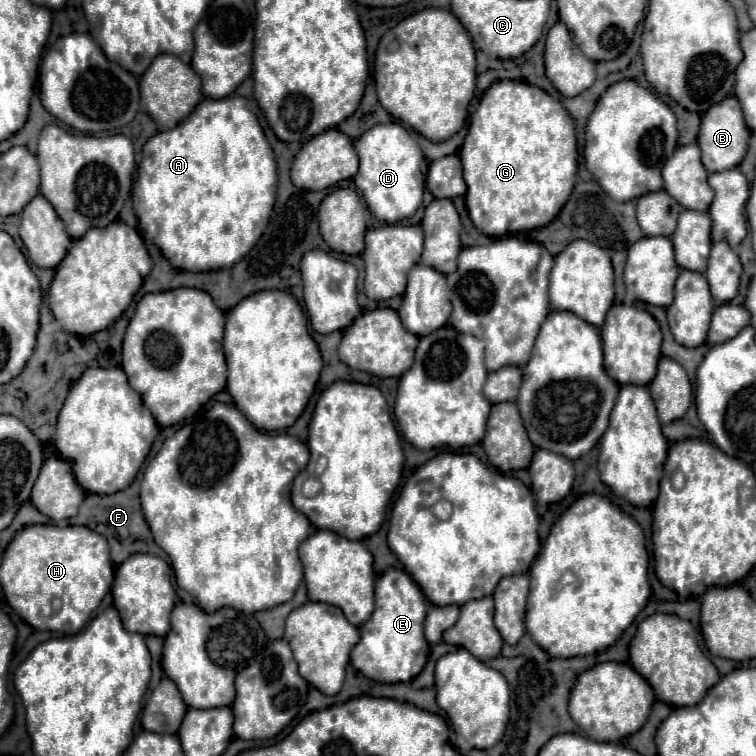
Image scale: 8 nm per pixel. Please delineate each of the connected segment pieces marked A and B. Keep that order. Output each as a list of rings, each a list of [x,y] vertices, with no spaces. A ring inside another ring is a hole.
[[[227,96],[227,98],[205,98],[199,102],[199,106],[175,128],[165,130],[155,134],[153,138],[147,140],[147,144],[143,146],[143,160],[137,168],[137,180],[135,180],[135,190],[133,190],[133,212],[139,220],[139,230],[143,232],[145,238],[151,238],[163,252],[163,256],[171,262],[173,268],[179,270],[189,270],[189,272],[207,272],[207,270],[223,270],[223,268],[231,268],[235,262],[239,262],[249,250],[251,246],[261,238],[271,212],[273,212],[273,204],[275,204],[275,190],[277,190],[277,162],[275,162],[275,154],[263,134],[263,128],[257,120],[257,116],[249,110],[247,100],[243,96]]]
[[[727,96],[723,102],[711,106],[711,110],[707,110],[701,118],[701,128],[699,128],[699,136],[697,136],[697,144],[701,148],[701,162],[707,168],[707,172],[737,168],[747,152],[749,134],[751,132],[749,132],[747,124],[743,122],[743,112],[741,112],[739,100],[735,96]]]

